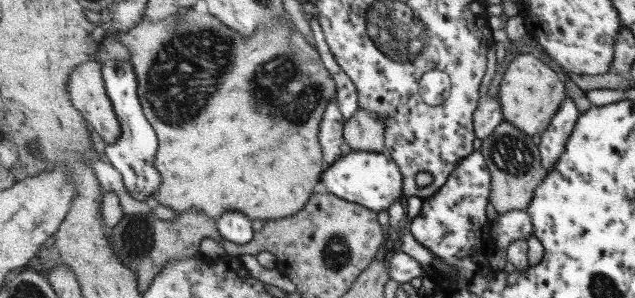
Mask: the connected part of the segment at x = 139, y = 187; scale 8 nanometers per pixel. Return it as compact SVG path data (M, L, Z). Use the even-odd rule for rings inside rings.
M110 59L102 64L102 74L105 78L106 90L109 91L109 96L113 100L114 110L122 124L122 136L118 137L118 141L106 144L106 159L122 173L124 183L134 198L148 200L148 196L158 188L162 178L158 170L154 168L154 156L158 152L158 138L143 111L138 94L137 71L134 70L132 61Z

